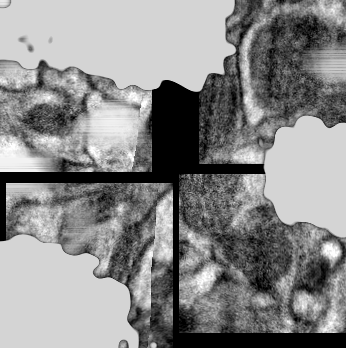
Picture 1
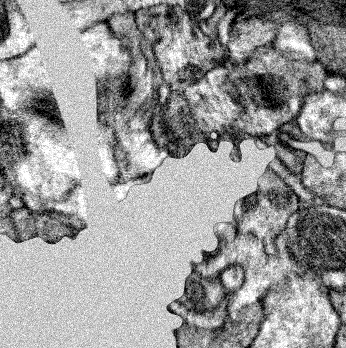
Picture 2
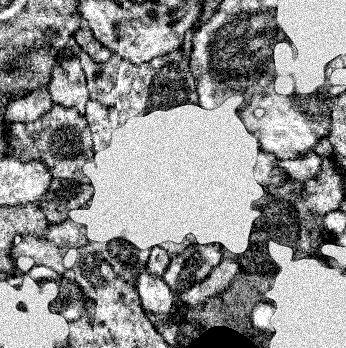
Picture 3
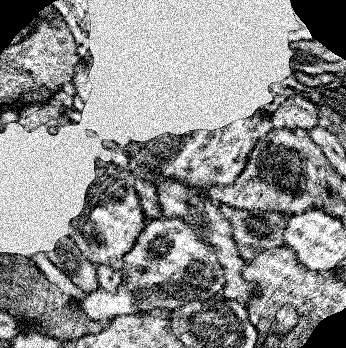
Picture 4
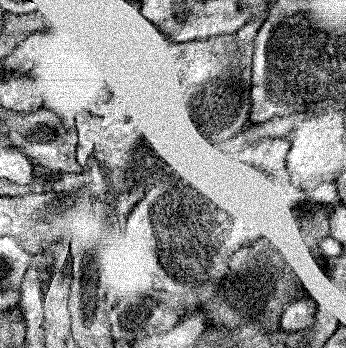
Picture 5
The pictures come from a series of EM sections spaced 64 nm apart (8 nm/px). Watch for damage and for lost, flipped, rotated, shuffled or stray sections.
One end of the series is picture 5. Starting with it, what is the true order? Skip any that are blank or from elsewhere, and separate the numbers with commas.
5, 1, 3, 4, 2

